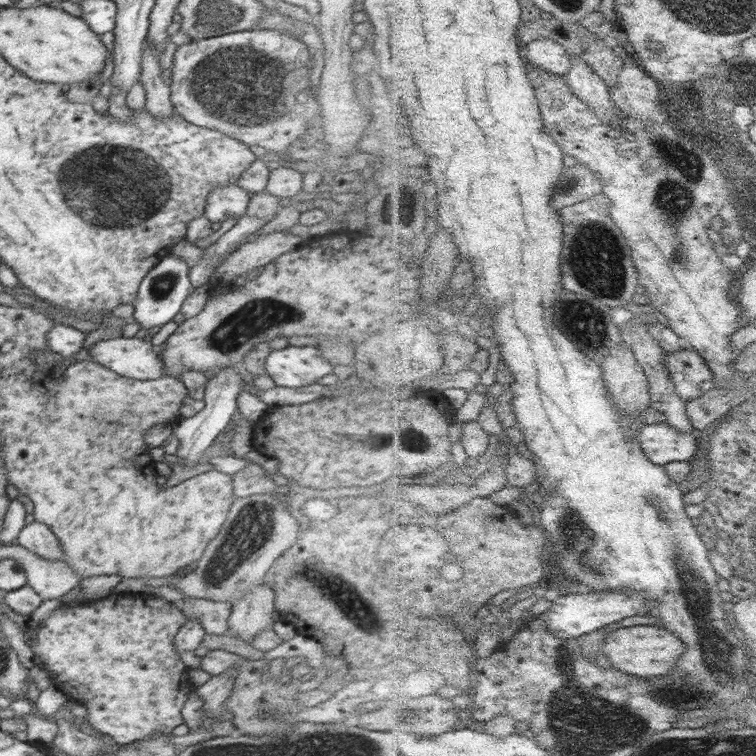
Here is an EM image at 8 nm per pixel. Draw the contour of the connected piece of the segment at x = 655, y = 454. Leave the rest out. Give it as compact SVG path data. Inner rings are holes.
M668 422L660 424L646 425L640 432L640 438L645 453L656 463L667 466L670 462L689 461L696 450L698 450L698 442L696 442L696 432L682 432Z

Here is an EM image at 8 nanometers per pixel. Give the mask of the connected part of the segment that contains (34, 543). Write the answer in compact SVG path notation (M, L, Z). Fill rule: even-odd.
M34 521L26 525L17 536L17 544L32 554L50 561L62 561L64 551L59 540L45 524Z

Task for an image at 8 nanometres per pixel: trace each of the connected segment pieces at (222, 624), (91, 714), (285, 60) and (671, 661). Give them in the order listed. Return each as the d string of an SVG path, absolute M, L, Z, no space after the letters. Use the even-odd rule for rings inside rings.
M189 599L187 610L198 617L198 624L209 635L226 635L228 620L231 613L231 603L209 599Z
M102 598L100 602L84 608L79 605L56 608L40 624L25 630L25 637L28 637L27 644L35 653L35 661L48 668L58 688L64 690L71 701L88 709L88 721L99 735L111 736L117 744L130 744L157 732L169 734L176 726L185 723L176 700L184 685L189 685L188 668L174 648L174 638L188 622L186 614L184 606L164 600L120 598L112 602Z
M252 28L250 30L223 34L222 36L192 40L190 43L178 46L174 53L172 80L168 83L169 90L171 91L170 101L174 106L176 114L182 116L183 120L198 127L213 129L214 131L232 136L249 147L257 145L282 159L290 145L294 144L297 138L303 137L303 126L305 128L307 122L313 120L317 114L319 104L316 103L315 100L310 100L312 94L306 94L306 92L308 92L308 90L306 90L306 76L310 74L309 67L310 60L306 45L301 39L297 39L285 31Z
M634 626L620 628L610 633L604 640L601 651L620 670L646 678L646 676L670 674L678 666L680 658L686 654L686 644L684 644L684 640L680 640L680 636L676 636L674 632L670 632L666 628Z

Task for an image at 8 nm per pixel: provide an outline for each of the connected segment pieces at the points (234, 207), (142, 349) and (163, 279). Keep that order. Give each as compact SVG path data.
M223 184L222 186L215 186L208 195L207 203L205 204L206 219L210 223L223 223L229 218L235 219L247 214L247 206L250 202L248 191L240 188L235 184Z
M118 336L99 341L88 351L92 361L118 375L134 380L156 380L164 376L158 348L144 339Z
M170 254L155 264L141 280L136 298L132 302L134 315L131 320L136 320L141 328L162 327L164 324L168 324L180 312L182 302L192 292L189 269L188 264L182 258Z

